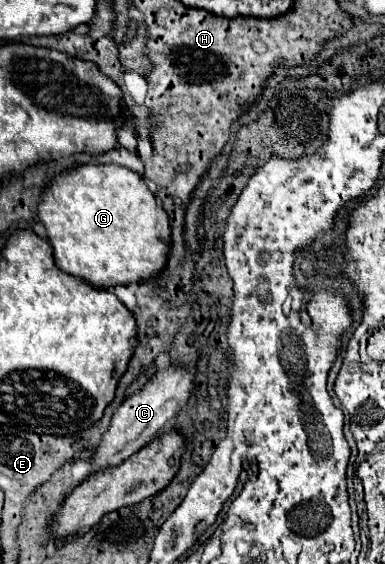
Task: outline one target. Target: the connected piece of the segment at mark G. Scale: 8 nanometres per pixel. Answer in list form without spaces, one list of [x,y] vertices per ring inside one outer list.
[[[86,164],[54,178],[42,194],[38,220],[46,226],[56,264],[62,268],[62,272],[72,274],[94,288],[108,290],[114,286],[140,284],[144,280],[158,278],[172,248],[172,226],[166,210],[148,190],[142,176],[118,164]]]

